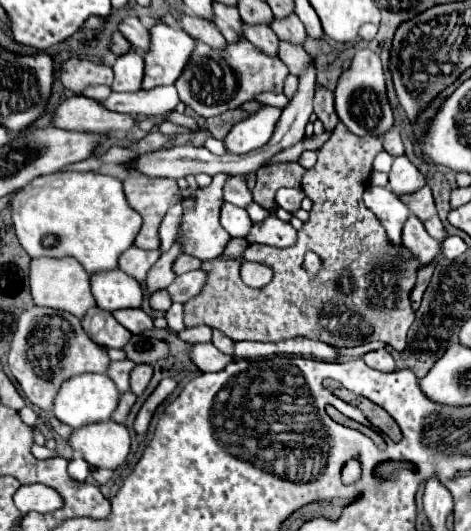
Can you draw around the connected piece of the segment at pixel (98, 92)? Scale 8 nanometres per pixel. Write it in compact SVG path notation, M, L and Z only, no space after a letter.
M89 86L85 88L81 94L87 96L87 98L93 98L93 100L103 100L103 98L109 98L113 90L109 86Z

